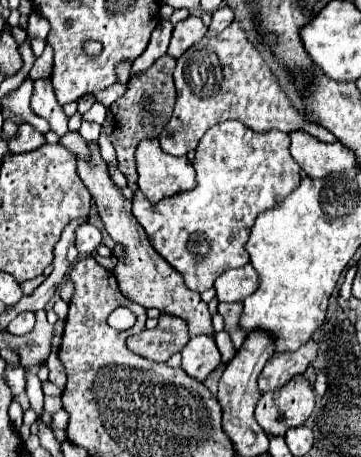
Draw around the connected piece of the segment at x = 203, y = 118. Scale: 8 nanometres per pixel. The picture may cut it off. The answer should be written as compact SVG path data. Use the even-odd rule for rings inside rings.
M232 21L232 25L228 25L222 33L208 29L206 35L176 61L174 83L178 99L170 121L164 125L158 137L162 151L168 155L180 157L194 151L204 133L212 125L226 119L242 121L256 133L266 133L272 129L286 133L306 129L306 121L286 97L278 85L278 79L264 63L256 47L248 41L238 21Z

